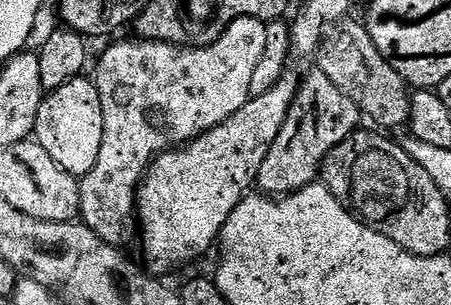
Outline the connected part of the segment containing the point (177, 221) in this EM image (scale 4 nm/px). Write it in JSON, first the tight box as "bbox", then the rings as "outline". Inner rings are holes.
{"bbox":[135,71,301,275],"outline":[[[292,71],[286,72],[272,87],[263,91],[263,95],[250,97],[246,105],[235,111],[235,115],[231,115],[214,129],[207,130],[187,145],[171,149],[168,153],[157,154],[156,158],[149,162],[145,177],[137,186],[135,221],[139,226],[139,241],[141,237],[141,249],[145,252],[150,274],[165,275],[161,273],[167,272],[168,269],[177,269],[180,265],[203,256],[212,245],[214,248],[231,211],[254,188],[259,167],[263,167],[263,159],[267,159],[267,151],[271,143],[275,143],[291,111],[301,82],[300,76],[296,77]]]}

